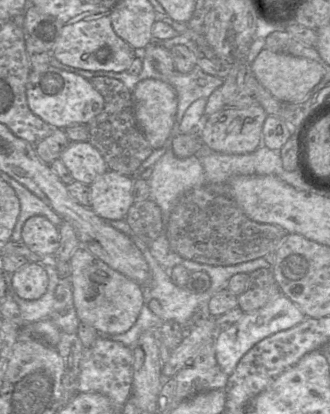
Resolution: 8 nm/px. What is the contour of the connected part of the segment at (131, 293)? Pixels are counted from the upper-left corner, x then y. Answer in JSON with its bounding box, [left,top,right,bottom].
[70,246,143,334]

